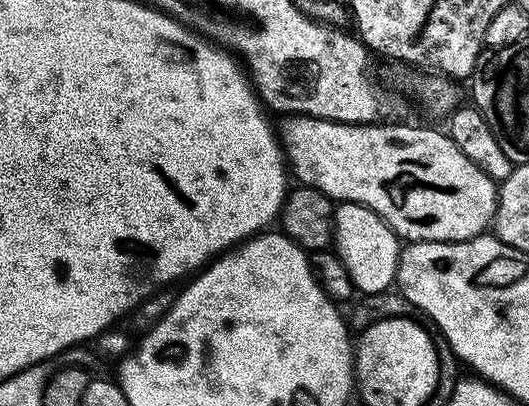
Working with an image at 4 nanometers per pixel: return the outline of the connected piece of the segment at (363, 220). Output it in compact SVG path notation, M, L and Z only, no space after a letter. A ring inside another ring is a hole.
M339 203L335 208L334 250L349 269L356 292L364 296L392 290L399 273L401 240L395 230L363 203Z

